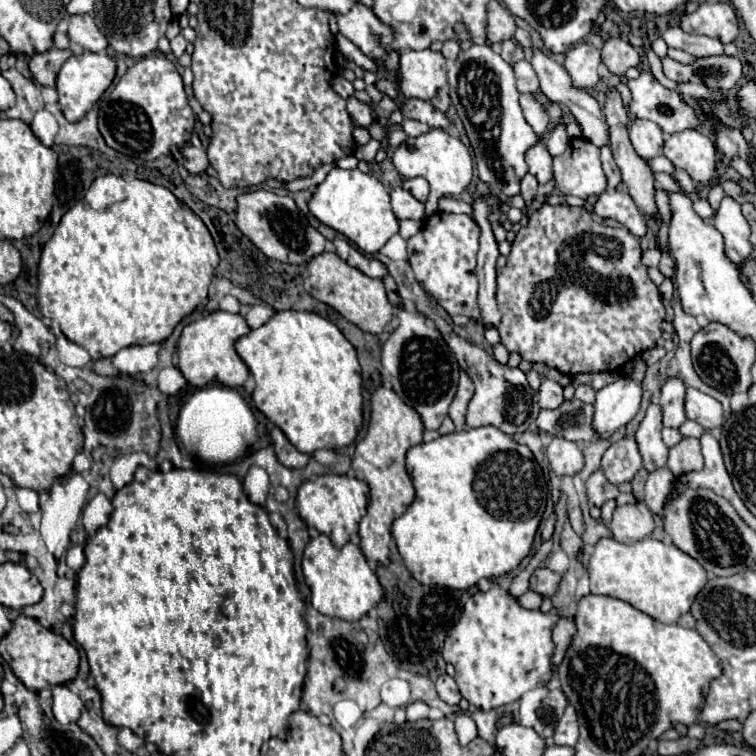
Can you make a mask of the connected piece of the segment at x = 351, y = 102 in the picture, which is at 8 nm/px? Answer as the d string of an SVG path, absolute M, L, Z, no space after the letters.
M353 96L347 100L347 112L351 114L351 118L353 118L353 122L355 122L357 126L369 128L369 126L375 122L371 104L363 104L363 102L359 102L359 100L353 98Z

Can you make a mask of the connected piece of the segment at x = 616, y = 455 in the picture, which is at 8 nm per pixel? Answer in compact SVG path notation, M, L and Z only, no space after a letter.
M621 438L613 442L601 460L601 468L611 484L631 482L635 472L641 468L641 454L635 438Z

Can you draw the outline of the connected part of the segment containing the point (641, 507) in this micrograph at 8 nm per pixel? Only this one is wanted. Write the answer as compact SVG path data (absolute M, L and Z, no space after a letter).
M643 502L617 506L611 520L613 538L623 544L633 544L645 536L651 536L653 526L653 514Z

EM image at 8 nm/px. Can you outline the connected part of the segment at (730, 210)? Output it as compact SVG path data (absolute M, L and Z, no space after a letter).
M725 196L721 200L721 206L717 210L717 218L713 224L725 238L725 254L731 262L743 264L749 254L753 252L753 246L749 242L751 226L741 214L739 202L735 202L731 196Z

